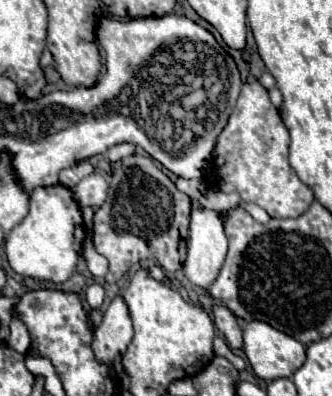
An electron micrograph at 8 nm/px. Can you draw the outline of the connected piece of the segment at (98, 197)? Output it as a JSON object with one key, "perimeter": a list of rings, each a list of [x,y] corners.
{"perimeter":[[[93,172],[91,176],[83,178],[83,180],[73,188],[73,192],[75,192],[75,200],[79,200],[81,206],[99,208],[99,206],[105,202],[105,198],[107,198],[107,188],[109,188],[107,180],[105,180],[101,174]]]}

